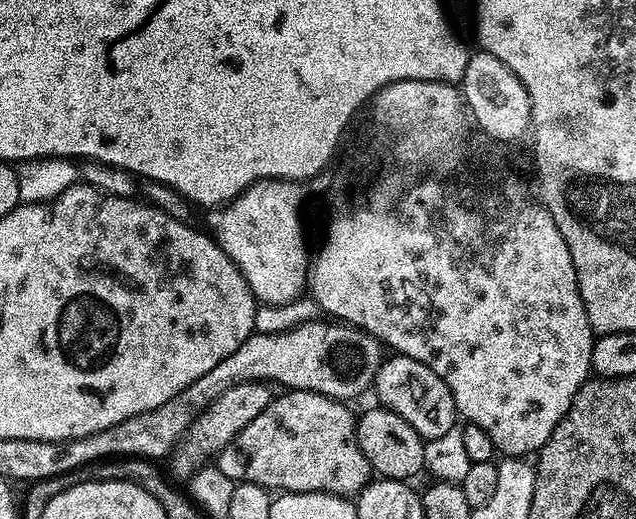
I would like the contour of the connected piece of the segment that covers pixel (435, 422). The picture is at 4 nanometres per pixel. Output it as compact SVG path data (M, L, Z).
M391 354L384 359L379 366L379 372L375 376L373 392L379 395L378 403L389 409L393 414L405 418L413 430L422 436L424 441L440 438L446 434L450 427L457 423L457 413L453 394L449 386L429 366L417 362L408 356Z

